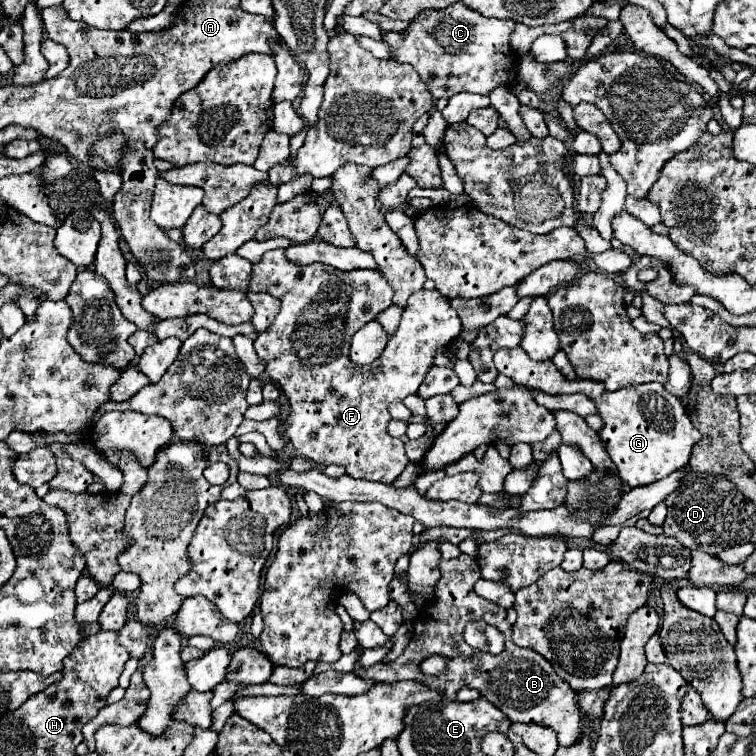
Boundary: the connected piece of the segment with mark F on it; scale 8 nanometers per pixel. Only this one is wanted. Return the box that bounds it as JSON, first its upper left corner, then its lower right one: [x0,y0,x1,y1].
[249,248,461,484]

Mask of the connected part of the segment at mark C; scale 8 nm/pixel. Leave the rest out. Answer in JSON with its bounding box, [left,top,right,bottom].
[383,2,517,100]

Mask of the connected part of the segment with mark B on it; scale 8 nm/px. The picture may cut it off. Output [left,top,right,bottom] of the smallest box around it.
[353,554,583,746]

